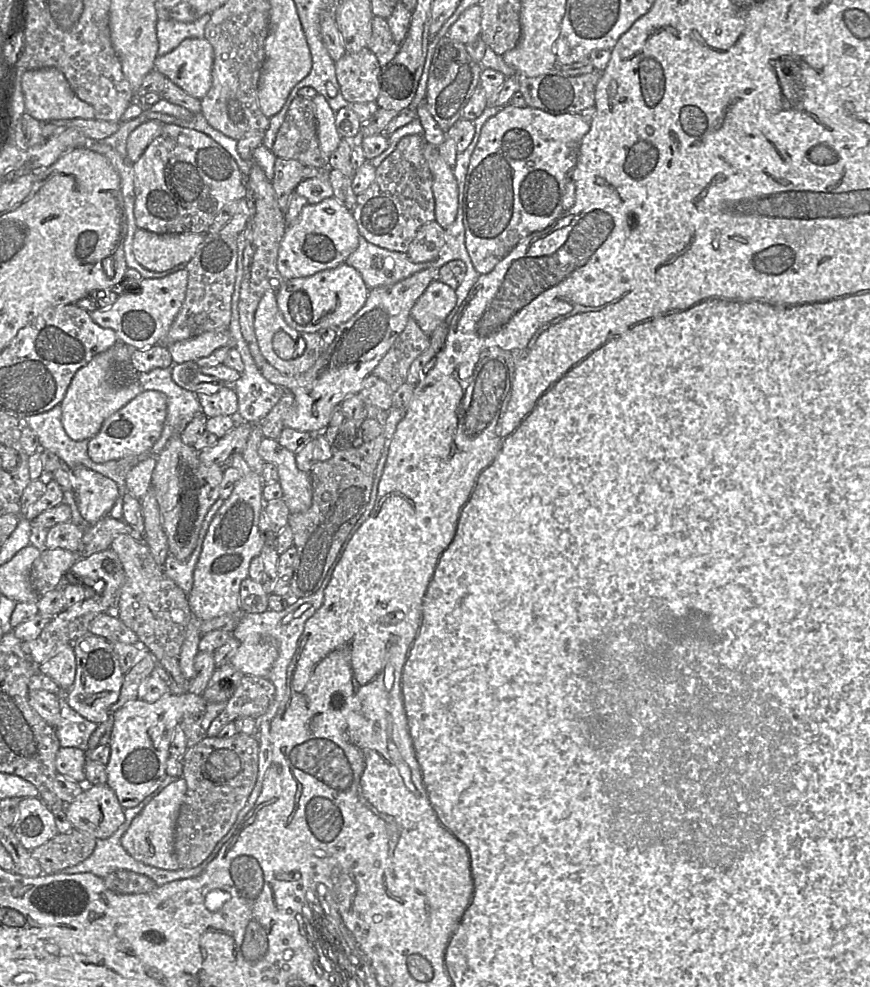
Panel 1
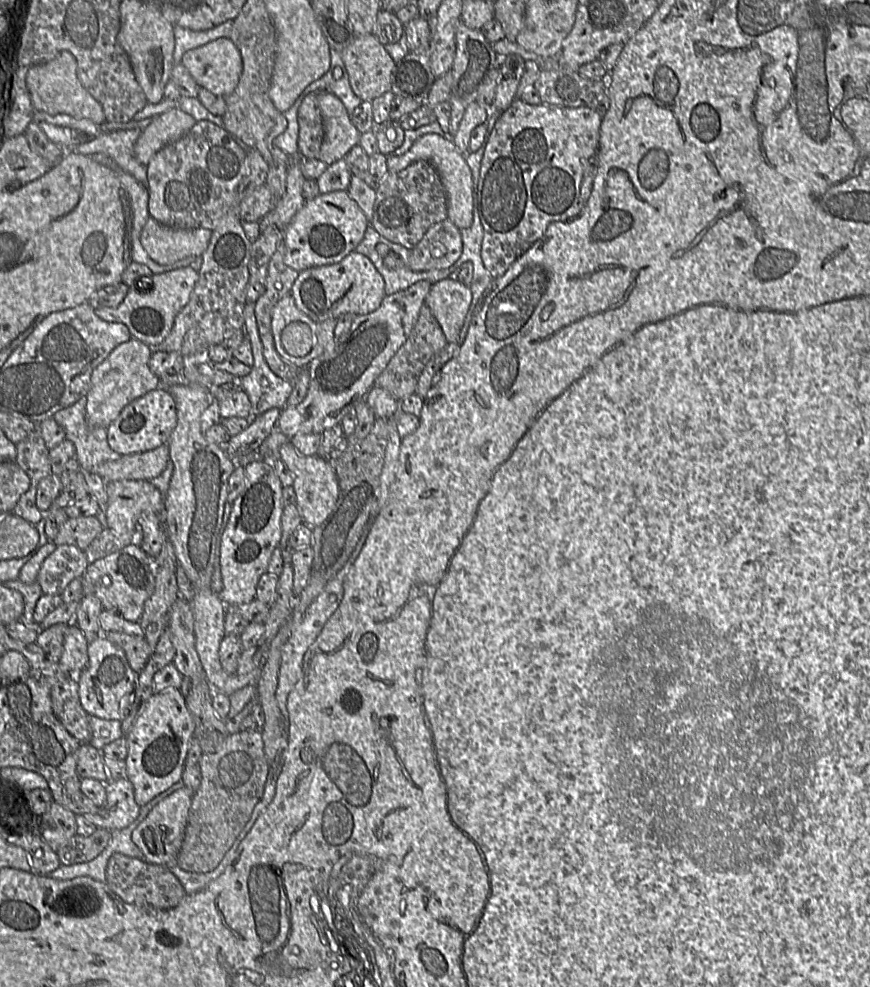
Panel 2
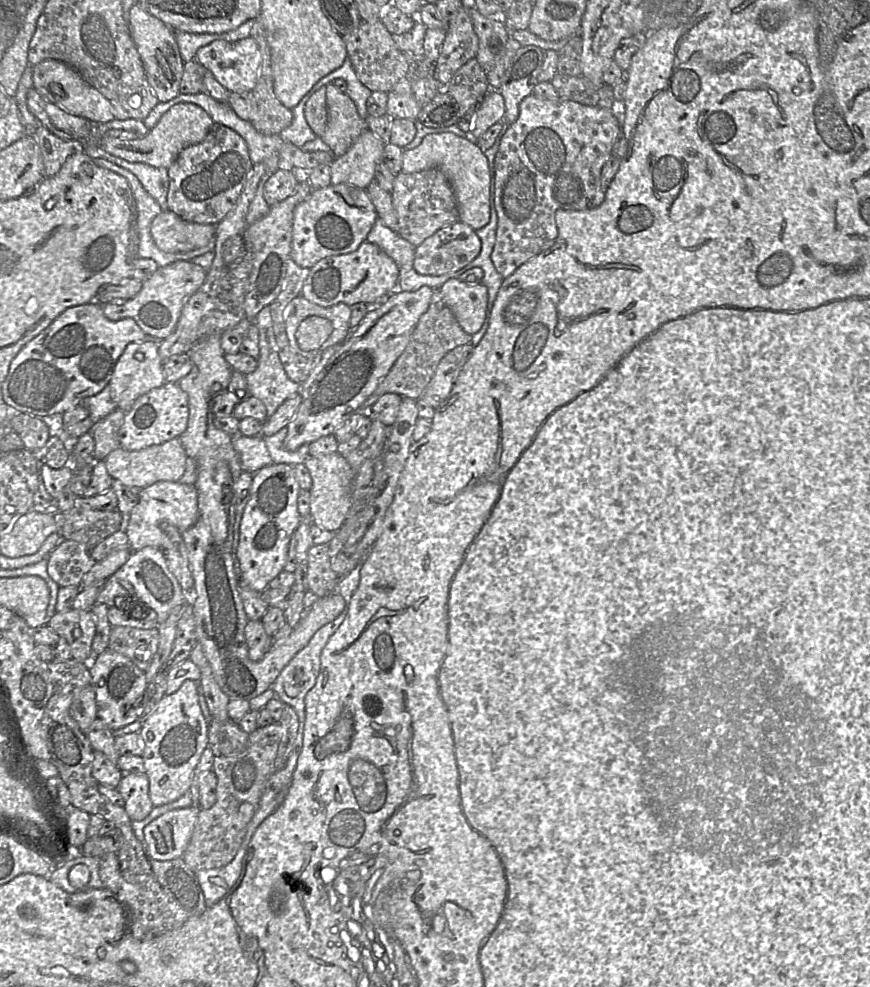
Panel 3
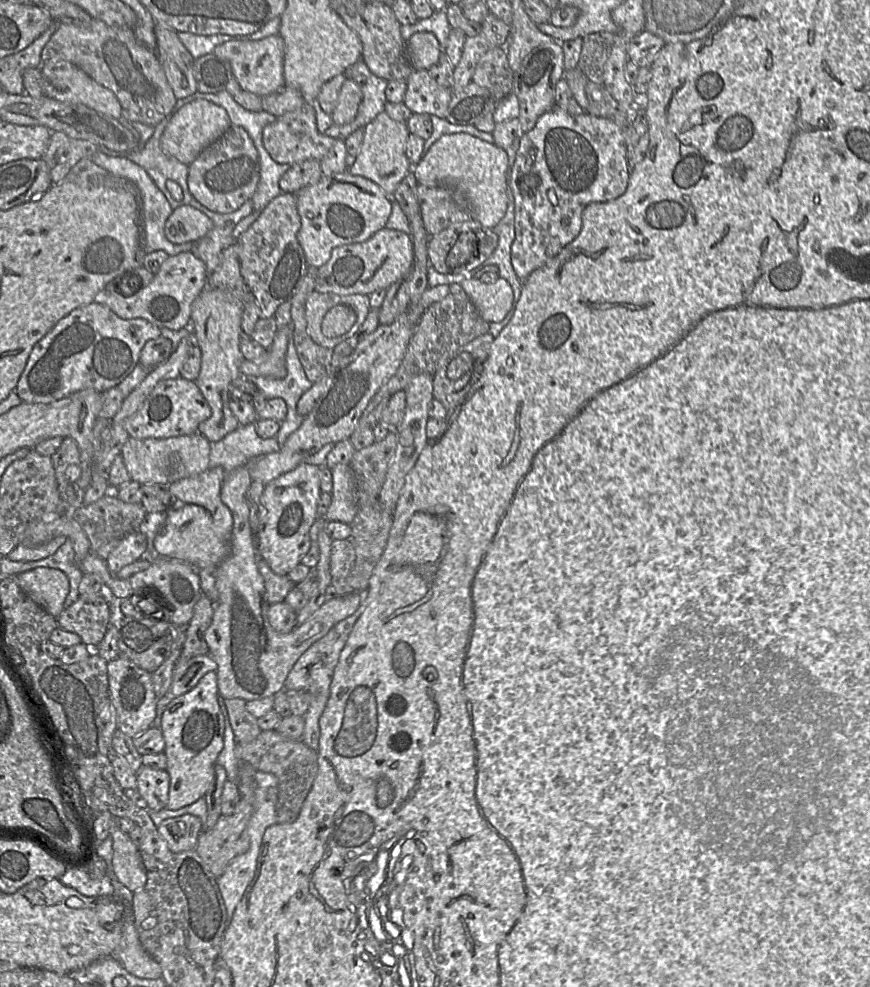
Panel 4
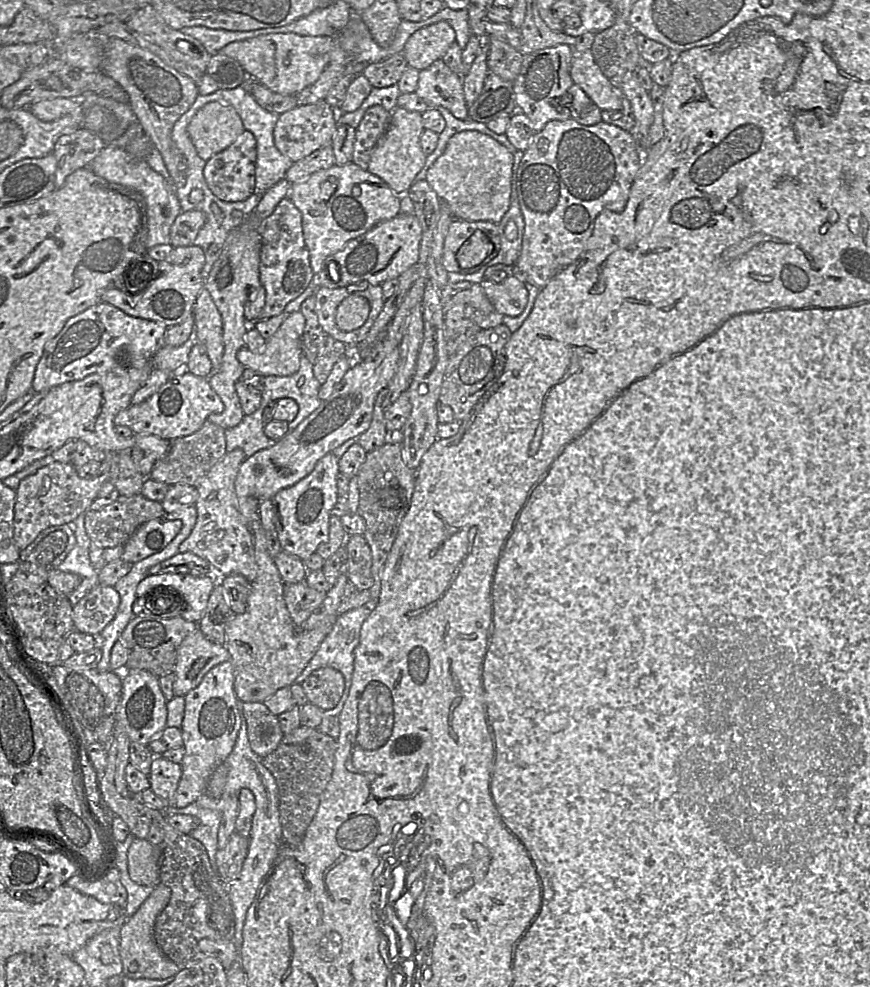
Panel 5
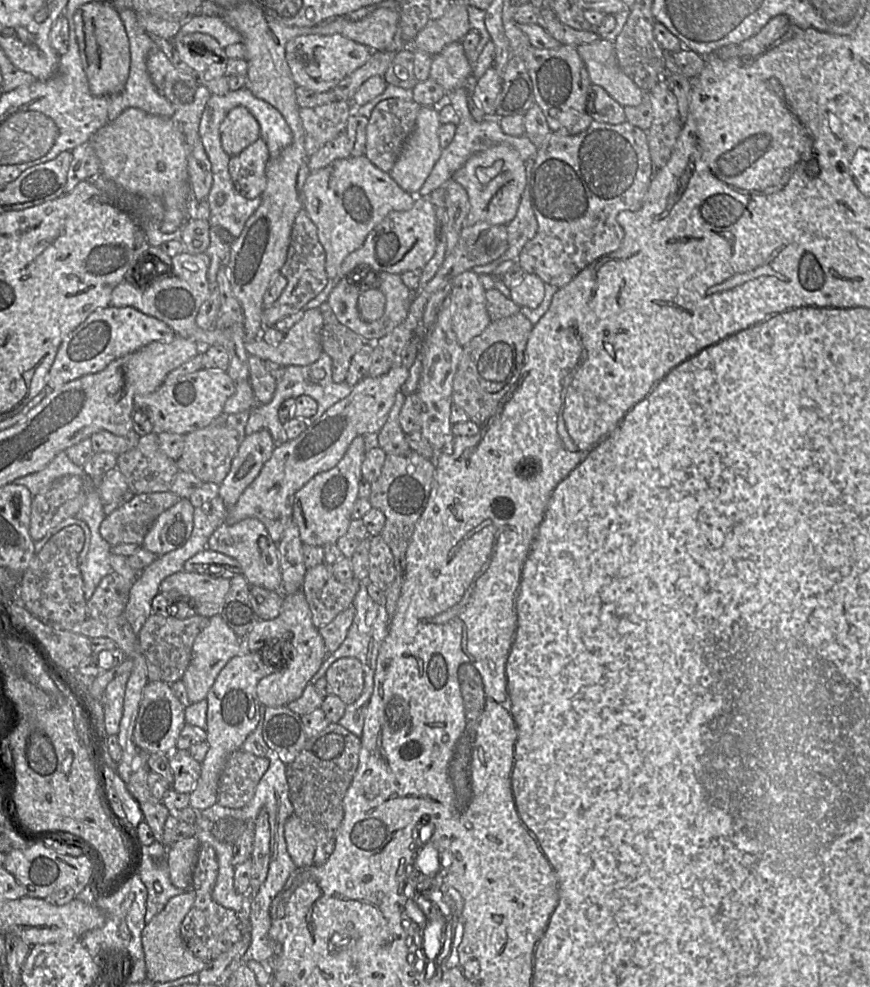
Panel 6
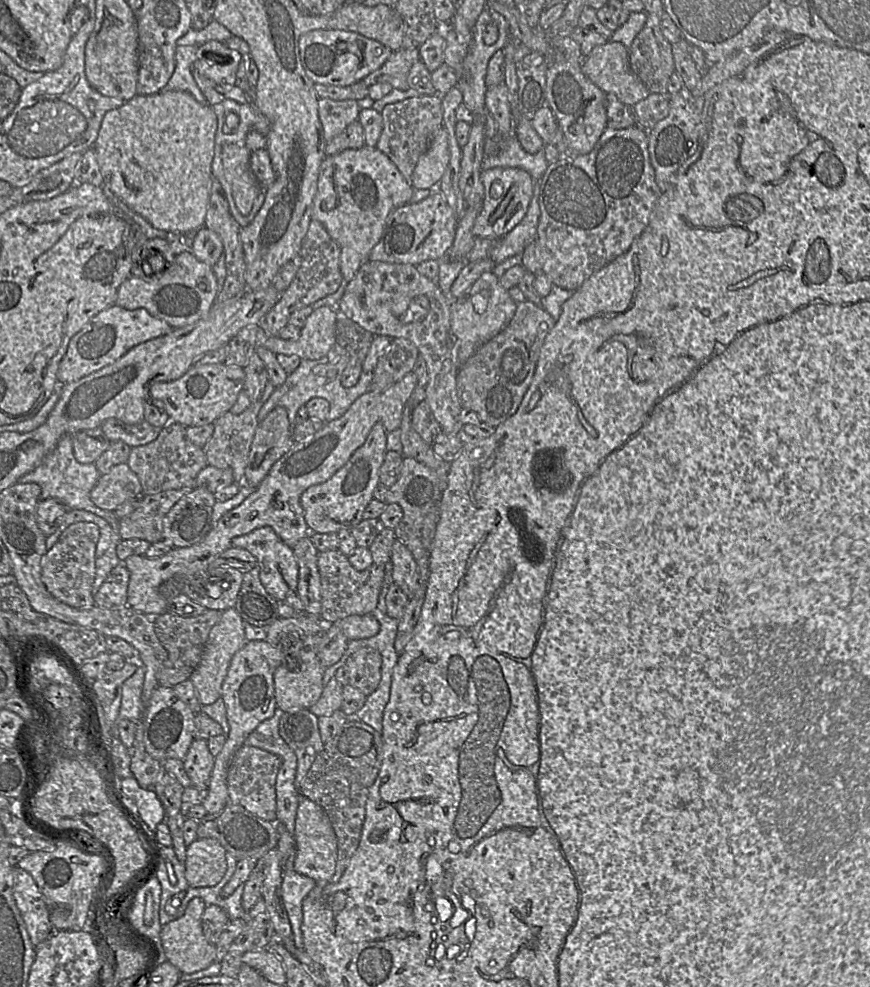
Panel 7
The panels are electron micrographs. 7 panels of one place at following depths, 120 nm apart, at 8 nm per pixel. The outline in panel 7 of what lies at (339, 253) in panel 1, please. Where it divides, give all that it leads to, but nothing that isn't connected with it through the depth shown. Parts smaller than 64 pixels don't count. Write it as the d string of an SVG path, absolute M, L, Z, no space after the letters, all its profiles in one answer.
M363 146L347 149L326 157L320 165L317 192L313 202L312 218L319 221L341 250L340 271L345 281L350 281L368 260L373 247L379 242L389 215L408 204L413 187L387 155L376 147Z

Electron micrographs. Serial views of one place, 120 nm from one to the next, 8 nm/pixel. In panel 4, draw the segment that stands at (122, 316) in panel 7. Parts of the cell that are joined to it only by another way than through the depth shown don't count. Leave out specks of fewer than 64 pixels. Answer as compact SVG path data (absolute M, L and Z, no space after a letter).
M103 304L77 308L35 344L15 392L27 404L50 404L86 389L104 393L133 372L144 345L159 337L159 327L144 319L121 319Z

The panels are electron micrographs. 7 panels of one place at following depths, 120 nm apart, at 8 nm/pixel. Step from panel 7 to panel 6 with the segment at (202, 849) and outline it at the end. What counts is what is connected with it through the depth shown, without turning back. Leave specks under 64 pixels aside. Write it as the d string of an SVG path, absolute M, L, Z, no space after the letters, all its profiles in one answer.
M190 837L165 846L170 881L177 888L189 890L192 887L200 845L201 842L196 837Z

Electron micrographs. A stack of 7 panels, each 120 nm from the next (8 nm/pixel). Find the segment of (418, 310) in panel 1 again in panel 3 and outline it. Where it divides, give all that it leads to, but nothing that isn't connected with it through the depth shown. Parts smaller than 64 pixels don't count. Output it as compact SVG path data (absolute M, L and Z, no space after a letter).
M456 278L449 279L440 287L440 295L444 304L453 312L461 328L472 336L472 342L476 345L478 342L474 340L475 334L487 322L489 313L488 290L482 285L468 285Z

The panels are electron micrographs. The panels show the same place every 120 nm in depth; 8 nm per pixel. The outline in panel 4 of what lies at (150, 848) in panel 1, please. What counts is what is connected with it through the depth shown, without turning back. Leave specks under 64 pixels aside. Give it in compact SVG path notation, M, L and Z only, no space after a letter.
M191 814L169 818L158 825L159 834L174 853L195 849L201 831L201 819Z

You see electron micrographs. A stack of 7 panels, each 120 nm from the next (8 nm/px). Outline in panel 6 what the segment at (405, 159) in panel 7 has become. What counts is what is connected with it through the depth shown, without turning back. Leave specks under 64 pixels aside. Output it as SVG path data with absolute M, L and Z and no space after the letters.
M388 98L373 109L366 128L366 148L364 155L379 169L389 172L395 164L401 149L415 128L416 119L422 105L410 100Z

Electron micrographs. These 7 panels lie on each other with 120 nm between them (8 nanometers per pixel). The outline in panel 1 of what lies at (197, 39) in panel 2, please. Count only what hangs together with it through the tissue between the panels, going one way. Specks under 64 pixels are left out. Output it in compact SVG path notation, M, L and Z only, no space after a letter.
M206 14L194 22L179 22L159 18L156 25L158 55L174 50L185 39L203 39L205 26L210 19Z

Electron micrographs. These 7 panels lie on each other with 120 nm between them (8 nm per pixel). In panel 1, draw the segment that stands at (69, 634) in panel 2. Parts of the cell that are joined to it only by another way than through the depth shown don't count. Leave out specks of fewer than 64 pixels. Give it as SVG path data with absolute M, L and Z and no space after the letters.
M73 643L58 648L49 658L39 664L41 674L52 678L62 689L70 690L76 675L76 660Z

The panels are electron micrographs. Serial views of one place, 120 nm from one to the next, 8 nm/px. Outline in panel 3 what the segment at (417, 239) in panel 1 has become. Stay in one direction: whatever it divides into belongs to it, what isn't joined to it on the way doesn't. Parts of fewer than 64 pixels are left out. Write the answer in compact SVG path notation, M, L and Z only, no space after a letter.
M455 222L435 232L415 248L414 269L423 275L439 276L462 269L480 253L481 241L475 230L463 222Z

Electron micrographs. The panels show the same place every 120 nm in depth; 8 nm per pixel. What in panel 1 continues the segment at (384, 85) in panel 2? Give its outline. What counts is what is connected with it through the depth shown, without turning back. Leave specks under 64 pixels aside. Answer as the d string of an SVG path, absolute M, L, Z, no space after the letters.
M368 48L345 53L335 67L339 93L349 103L368 103L377 100L380 92L378 57Z

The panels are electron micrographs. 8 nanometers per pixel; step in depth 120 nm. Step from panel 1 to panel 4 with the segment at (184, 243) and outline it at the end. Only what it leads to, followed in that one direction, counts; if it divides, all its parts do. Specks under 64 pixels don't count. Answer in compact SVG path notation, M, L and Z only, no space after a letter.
M181 206L168 217L164 233L171 243L183 244L198 241L212 228L213 222L205 213L191 206Z

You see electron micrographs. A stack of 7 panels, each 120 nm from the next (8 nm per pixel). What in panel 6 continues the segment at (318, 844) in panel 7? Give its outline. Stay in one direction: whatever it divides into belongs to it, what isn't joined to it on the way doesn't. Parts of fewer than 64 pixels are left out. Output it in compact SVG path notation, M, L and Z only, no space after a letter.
M294 813L287 819L284 826L287 851L297 868L314 864L316 841L307 826Z

